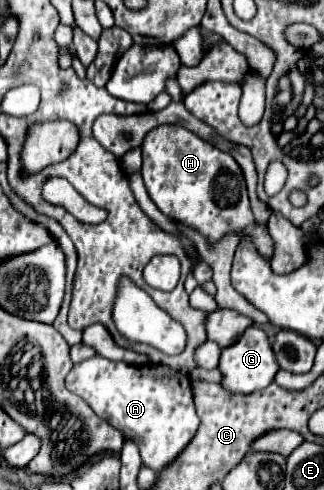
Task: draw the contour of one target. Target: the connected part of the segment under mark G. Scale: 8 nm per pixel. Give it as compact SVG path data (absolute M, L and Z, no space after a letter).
M251 326L245 330L245 336L241 336L241 340L237 344L233 344L221 352L219 370L225 376L223 386L227 390L231 390L231 392L255 392L255 390L267 388L273 382L275 374L279 372L279 364L275 362L271 342L267 342L267 334L261 328Z

